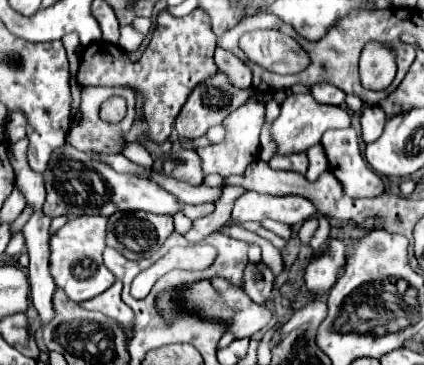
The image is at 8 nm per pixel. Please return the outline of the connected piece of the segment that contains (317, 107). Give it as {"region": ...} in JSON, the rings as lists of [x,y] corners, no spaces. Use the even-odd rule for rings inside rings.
{"region":[[[309,93],[305,95],[287,95],[287,99],[281,105],[281,115],[275,119],[271,127],[271,135],[279,147],[279,155],[291,155],[307,151],[309,147],[317,145],[325,131],[329,129],[345,129],[351,125],[351,117],[343,107],[337,105],[323,105],[313,101]]]}

